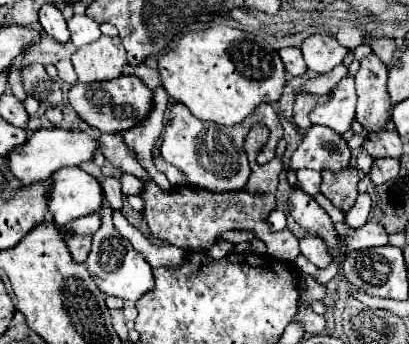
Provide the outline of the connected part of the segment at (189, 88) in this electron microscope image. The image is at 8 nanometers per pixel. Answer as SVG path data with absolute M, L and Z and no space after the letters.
M226 25L198 29L178 39L174 49L158 57L158 73L170 99L184 103L198 119L218 125L238 125L260 103L276 103L286 83L278 51L264 37Z

